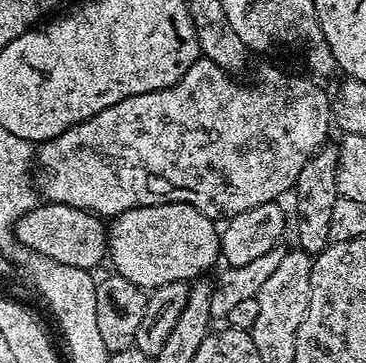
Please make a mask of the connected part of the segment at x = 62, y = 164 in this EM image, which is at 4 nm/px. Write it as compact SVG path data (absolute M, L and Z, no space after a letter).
M200 57L200 59L191 66L186 72L186 76L182 76L182 80L175 82L170 88L162 88L161 90L155 90L154 92L146 92L145 94L139 94L138 96L130 96L126 100L118 100L118 104L110 104L110 108L102 108L102 112L98 112L94 117L87 118L85 122L79 122L70 127L66 132L62 132L57 138L50 139L49 142L39 143L38 149L35 151L34 158L38 163L38 174L44 177L44 190L42 186L42 194L49 202L61 202L66 204L70 208L82 208L83 210L91 210L94 214L99 214L101 218L105 220L111 220L116 217L117 214L126 212L130 208L142 208L143 206L157 206L158 204L170 204L171 202L185 202L190 204L194 208L198 208L198 212L202 212L208 218L213 220L227 220L238 216L238 212L246 212L246 208L258 208L258 204L266 204L267 202L274 202L283 199L283 194L293 189L298 180L298 172L302 172L302 168L306 164L306 160L310 160L316 155L317 150L321 146L325 145L329 141L328 129L333 129L334 123L332 121L332 104L330 101L329 91L324 91L319 81L315 77L307 76L303 78L300 74L279 74L276 70L264 70L260 74L260 79L257 80L256 86L248 87L243 86L239 81L239 77L233 76L228 73L227 70L218 68L218 64L214 64L206 57Z

